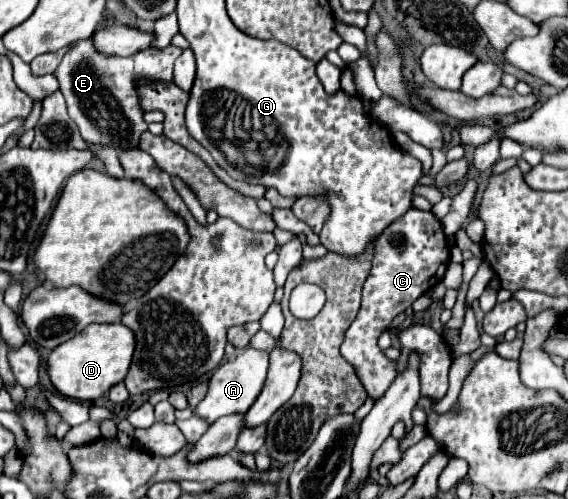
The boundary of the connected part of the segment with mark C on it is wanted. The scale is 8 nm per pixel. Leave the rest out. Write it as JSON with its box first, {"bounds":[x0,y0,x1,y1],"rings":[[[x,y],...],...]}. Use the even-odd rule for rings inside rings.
{"bounds":[341,208,449,398],"rings":[[[411,208],[409,212],[405,212],[405,216],[397,218],[377,240],[375,240],[375,258],[373,258],[373,266],[371,266],[371,272],[365,280],[365,286],[363,286],[363,300],[361,300],[361,310],[355,318],[355,322],[351,324],[351,328],[347,330],[345,334],[345,342],[341,344],[341,354],[343,358],[355,368],[359,380],[363,382],[367,394],[371,398],[379,398],[387,388],[389,384],[393,382],[395,374],[397,374],[397,364],[393,360],[389,360],[383,350],[377,346],[377,340],[383,332],[389,330],[391,322],[395,316],[399,316],[401,312],[405,312],[407,308],[411,308],[411,304],[423,296],[425,292],[429,292],[435,284],[441,282],[445,270],[447,270],[447,262],[449,262],[449,240],[443,232],[443,226],[441,222],[433,216],[433,212],[423,212],[423,210],[417,210],[417,208]]]}

